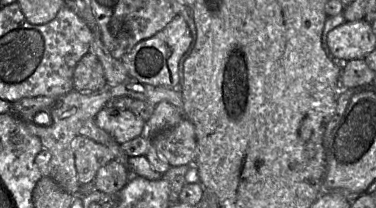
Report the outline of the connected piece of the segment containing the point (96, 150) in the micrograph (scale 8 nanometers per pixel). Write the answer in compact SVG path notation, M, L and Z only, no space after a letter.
M77 135L72 141L77 179L81 185L94 181L97 171L115 159L112 151L88 137Z

